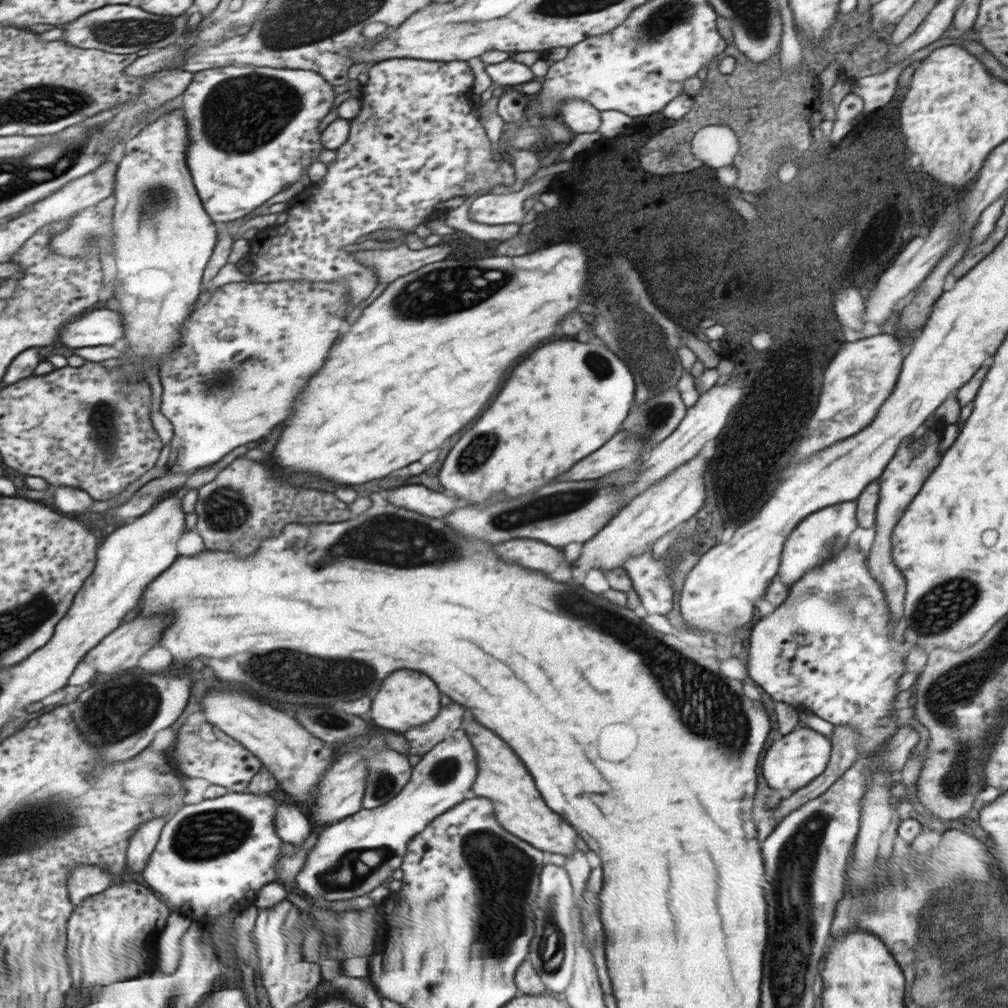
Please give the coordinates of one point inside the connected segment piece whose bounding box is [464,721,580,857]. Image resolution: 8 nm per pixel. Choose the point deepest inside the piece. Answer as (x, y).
(519, 809)

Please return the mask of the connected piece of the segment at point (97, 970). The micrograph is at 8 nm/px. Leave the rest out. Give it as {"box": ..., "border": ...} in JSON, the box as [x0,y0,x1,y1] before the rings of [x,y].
{"box":[69,881,170,994],"border":[[[123,881],[116,882],[116,884],[113,884],[107,890],[104,890],[104,892],[89,896],[80,906],[75,907],[73,916],[70,917],[69,920],[69,961],[72,963],[70,965],[70,974],[73,975],[73,987],[78,988],[78,990],[84,988],[84,994],[88,994],[90,988],[95,992],[102,986],[114,984],[118,981],[130,980],[133,979],[134,976],[142,974],[142,970],[148,968],[148,964],[146,964],[148,958],[144,958],[144,956],[152,956],[152,952],[154,952],[154,948],[148,944],[148,940],[156,938],[156,936],[164,930],[168,916],[170,916],[170,910],[168,910],[168,906],[164,904],[164,900],[160,902],[160,900],[158,900],[148,888],[144,888],[142,884],[132,884],[132,882]]]}

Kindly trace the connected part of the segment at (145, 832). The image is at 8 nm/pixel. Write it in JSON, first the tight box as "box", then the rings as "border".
{"box":[128,816,166,873],"border":[[[156,816],[156,819],[138,827],[138,831],[134,833],[134,838],[130,839],[128,865],[133,873],[142,873],[147,867],[150,854],[156,847],[166,822],[166,816]]]}

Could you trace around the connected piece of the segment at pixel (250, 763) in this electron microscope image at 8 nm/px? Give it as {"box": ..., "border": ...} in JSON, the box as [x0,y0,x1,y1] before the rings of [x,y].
{"box":[174,724,263,792],"border":[[[184,724],[178,734],[178,742],[174,748],[174,762],[182,766],[182,774],[188,778],[204,778],[212,784],[230,788],[234,792],[242,792],[252,776],[258,774],[263,764],[240,742],[228,736],[222,729],[214,728],[210,724]]]}

